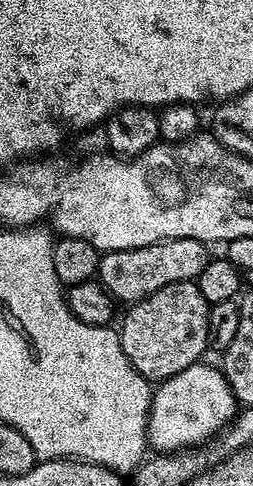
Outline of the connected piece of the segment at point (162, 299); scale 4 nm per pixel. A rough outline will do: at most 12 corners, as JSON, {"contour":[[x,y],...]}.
{"contour":[[196,281],[128,305],[129,364],[158,384],[208,353]]}

